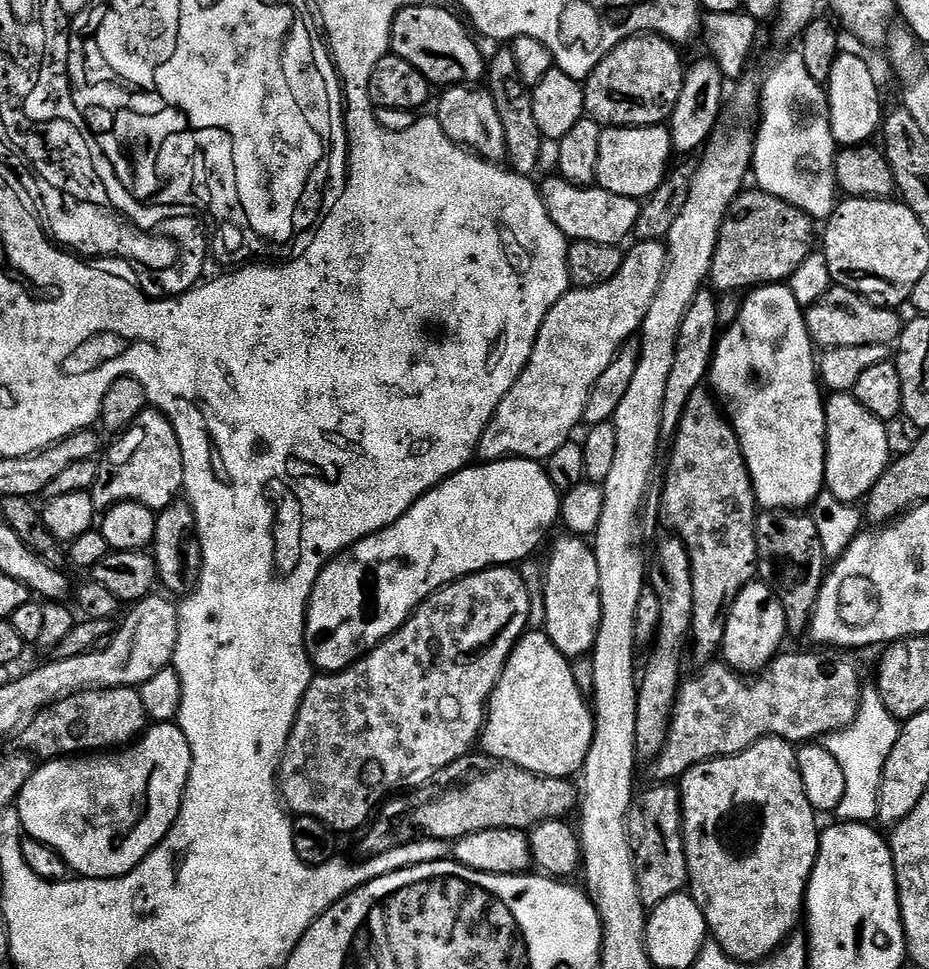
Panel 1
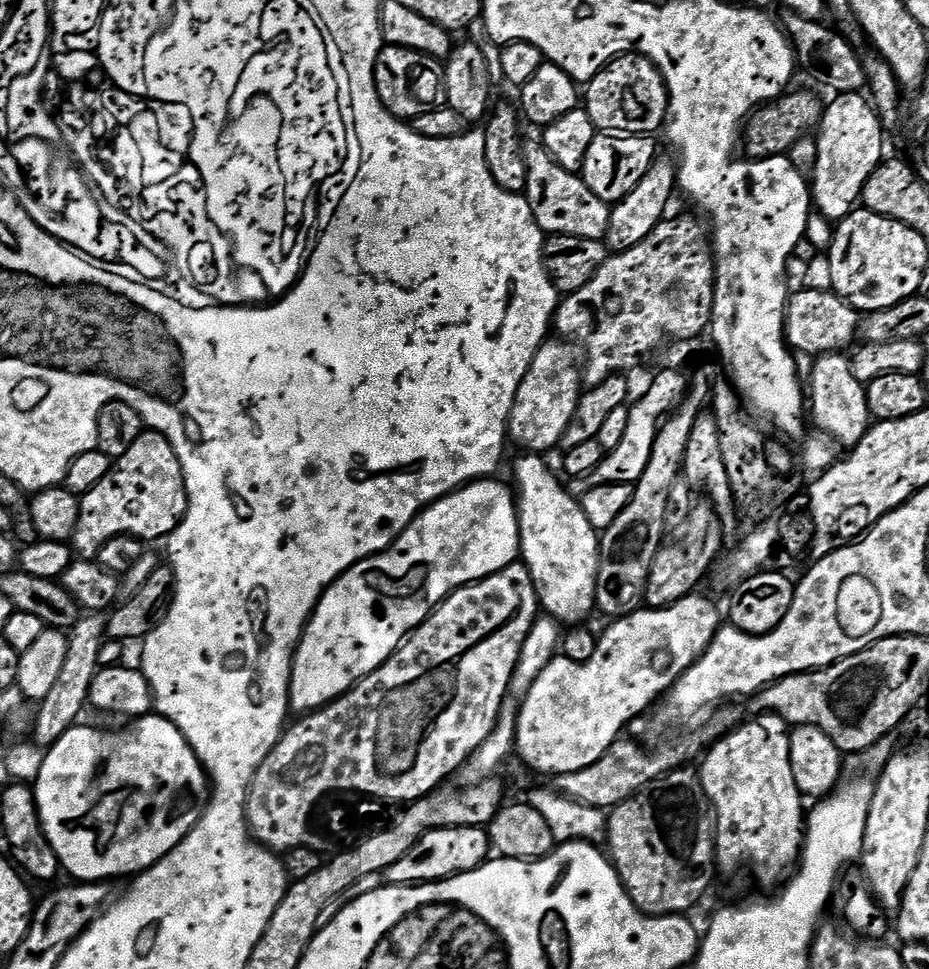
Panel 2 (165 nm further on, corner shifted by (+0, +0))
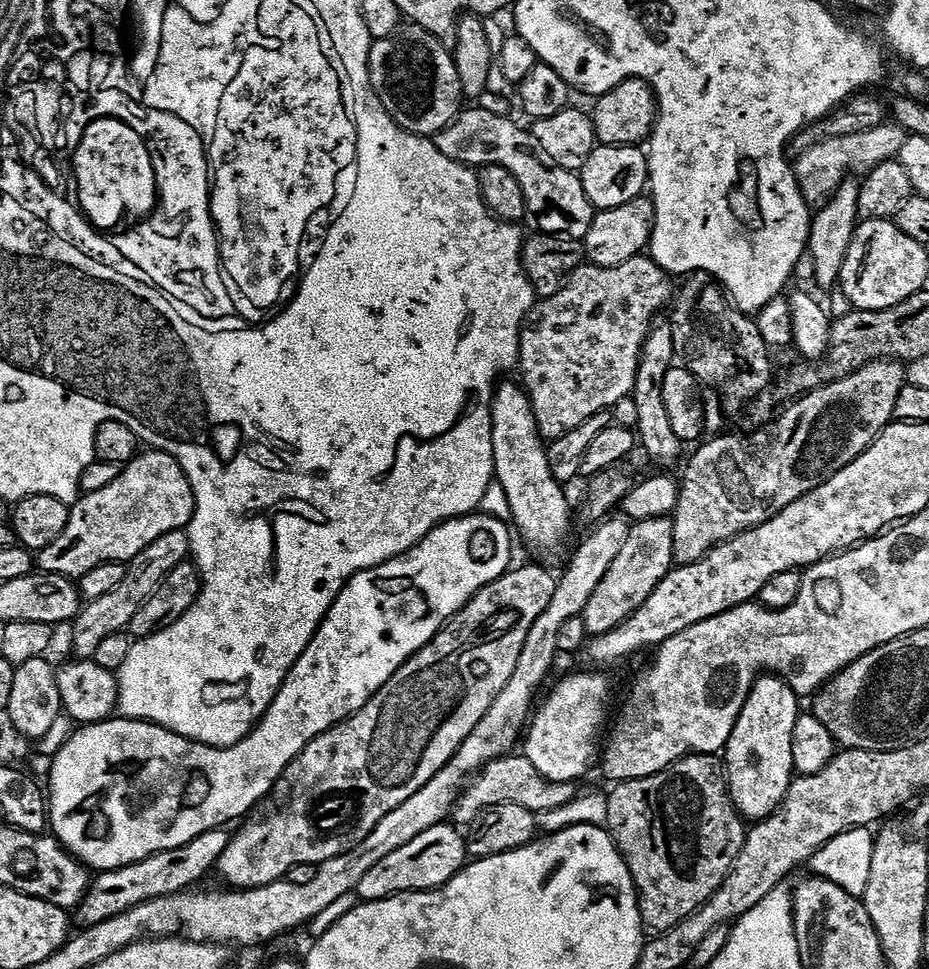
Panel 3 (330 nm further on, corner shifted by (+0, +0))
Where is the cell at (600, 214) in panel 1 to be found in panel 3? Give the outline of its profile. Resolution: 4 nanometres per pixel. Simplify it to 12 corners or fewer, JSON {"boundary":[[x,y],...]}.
{"boundary":[[461,111],[434,143],[473,169],[510,170],[537,233],[583,238],[579,175],[541,158],[527,127]]}

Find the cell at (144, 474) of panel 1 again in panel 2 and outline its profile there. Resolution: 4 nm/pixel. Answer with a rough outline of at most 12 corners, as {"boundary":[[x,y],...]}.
{"boundary":[[145,430],[79,497],[70,547],[163,541],[188,509],[174,446]]}

